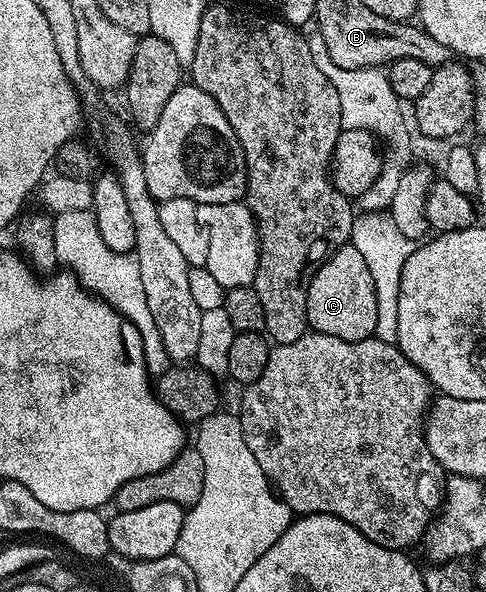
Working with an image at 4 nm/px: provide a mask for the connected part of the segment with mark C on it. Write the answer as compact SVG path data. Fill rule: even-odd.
M351 243L336 248L319 266L319 270L309 280L307 292L307 318L312 331L331 334L344 340L367 340L374 335L378 321L375 279L371 278L370 267Z

